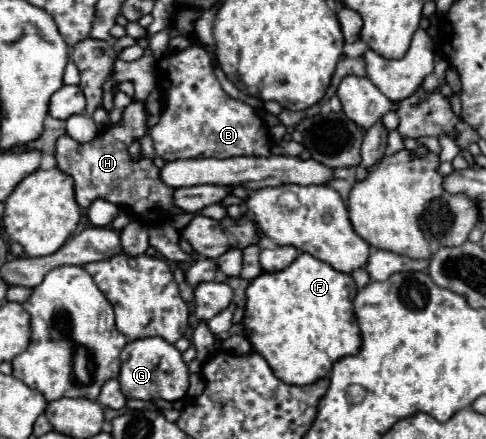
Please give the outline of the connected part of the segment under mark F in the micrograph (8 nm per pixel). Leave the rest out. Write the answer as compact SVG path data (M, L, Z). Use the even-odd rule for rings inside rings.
M299 254L297 260L285 270L267 274L263 272L251 280L247 288L247 308L245 308L245 336L253 344L267 364L273 368L275 376L285 384L305 386L325 378L333 364L345 356L353 356L361 350L361 330L353 316L353 298L357 296L357 286L351 274L337 272L323 260L311 254Z

